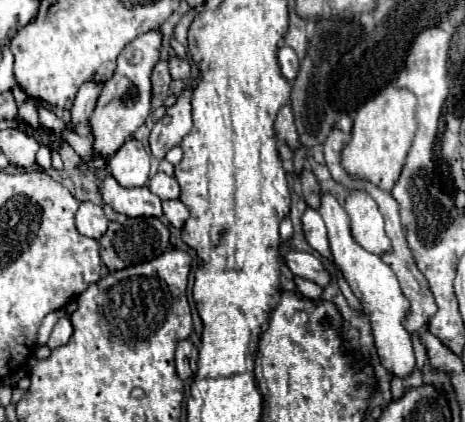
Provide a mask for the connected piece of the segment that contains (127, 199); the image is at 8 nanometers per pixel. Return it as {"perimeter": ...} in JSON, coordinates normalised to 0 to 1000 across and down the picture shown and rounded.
{"perimeter":[[[228,415],[219,429],[219,467],[249,505],[275,514],[348,514],[348,476],[318,443],[271,448],[249,434],[245,419]]]}

